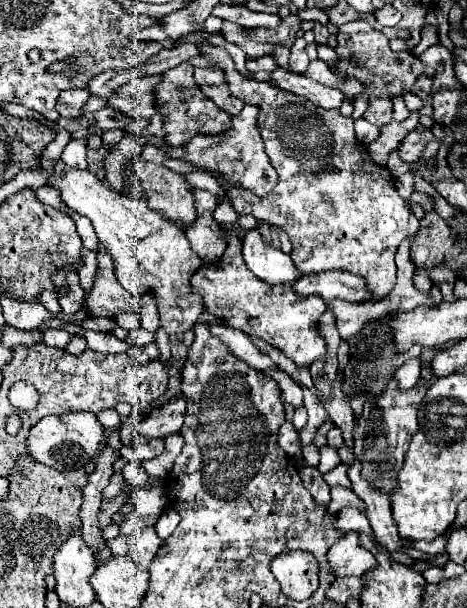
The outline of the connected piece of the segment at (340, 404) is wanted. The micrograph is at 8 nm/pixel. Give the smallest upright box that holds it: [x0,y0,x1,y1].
[326,374,354,446]

